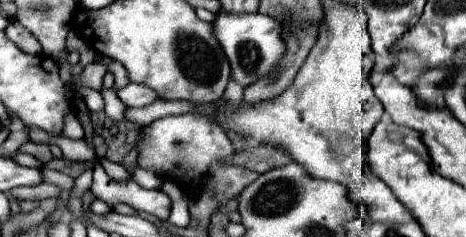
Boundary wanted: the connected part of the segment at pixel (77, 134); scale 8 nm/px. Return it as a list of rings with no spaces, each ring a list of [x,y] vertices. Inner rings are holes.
[[[70,111],[65,117],[65,127],[62,134],[68,138],[75,140],[84,137],[84,129],[72,111]]]

